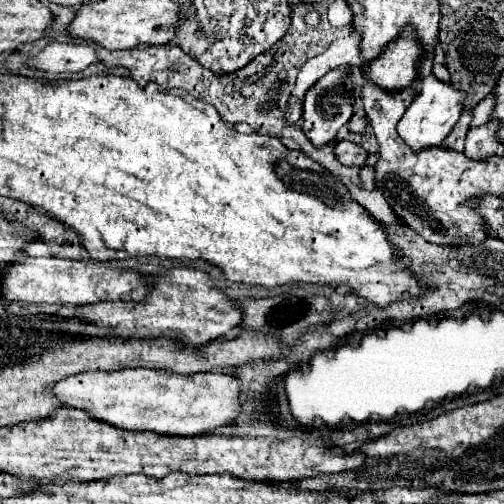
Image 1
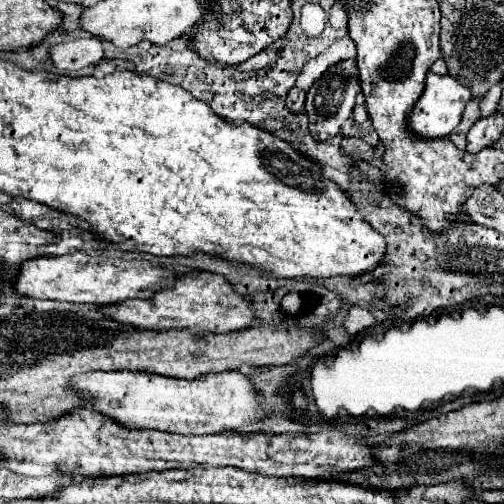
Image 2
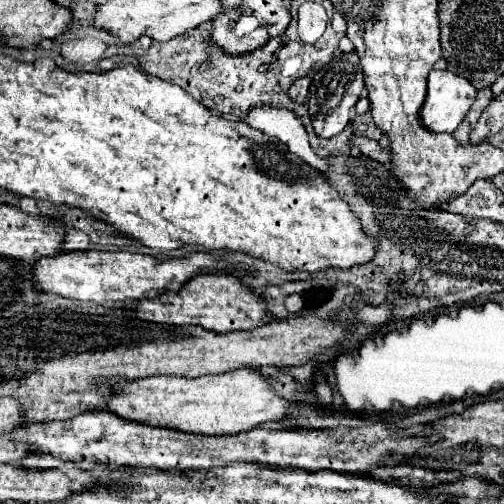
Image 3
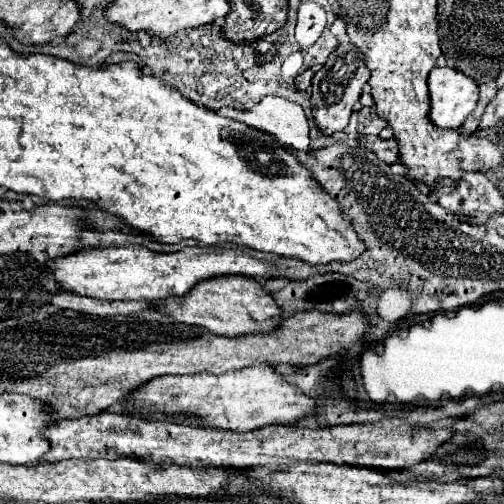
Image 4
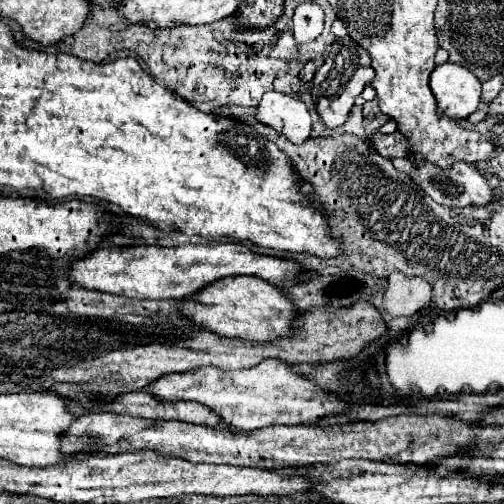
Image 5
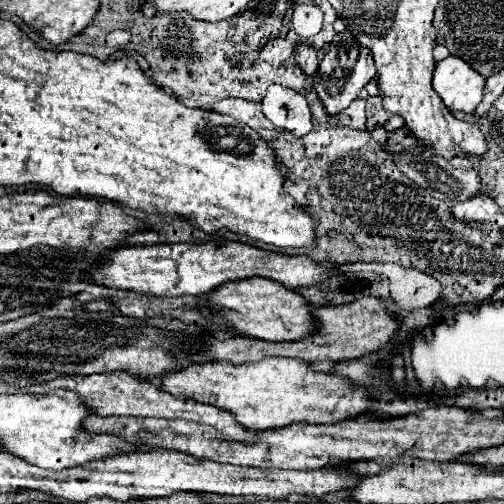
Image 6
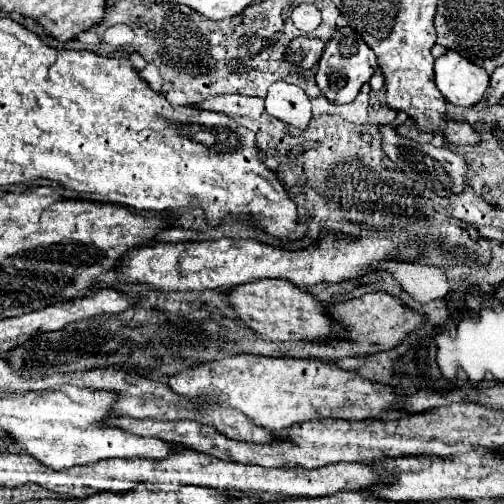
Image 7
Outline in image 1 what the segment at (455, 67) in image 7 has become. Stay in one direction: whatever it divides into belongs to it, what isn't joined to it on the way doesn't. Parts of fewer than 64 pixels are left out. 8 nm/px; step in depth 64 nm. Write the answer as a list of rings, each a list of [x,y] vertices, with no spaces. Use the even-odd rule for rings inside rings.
[[[430,74],[422,80],[422,88],[418,88],[416,98],[404,112],[402,120],[398,122],[398,134],[412,150],[422,150],[440,144],[458,122],[462,110],[464,110],[464,92],[454,88],[450,82],[442,82],[434,74]]]

